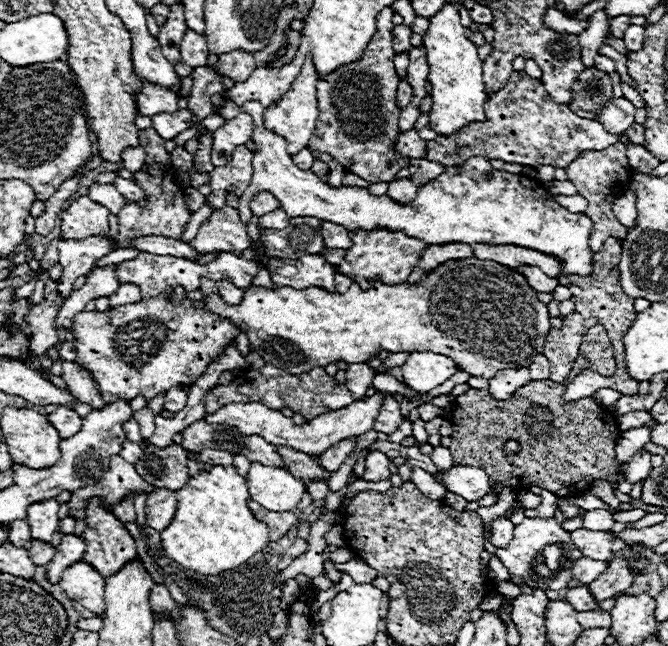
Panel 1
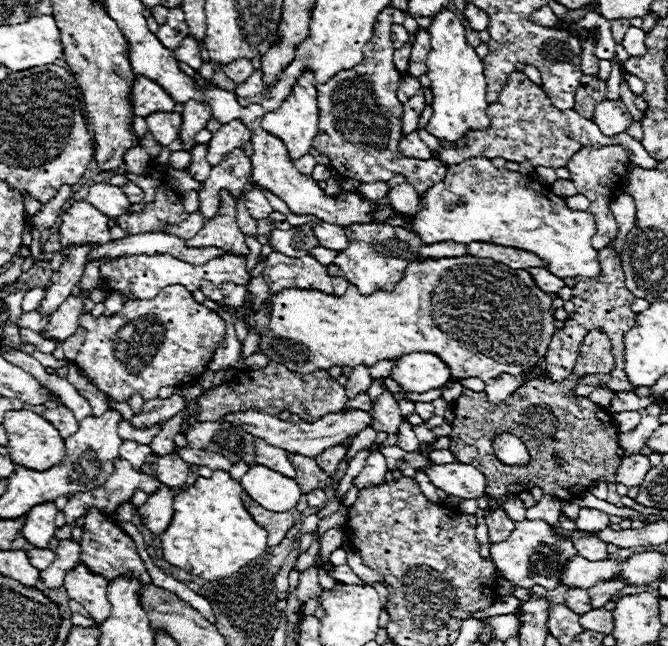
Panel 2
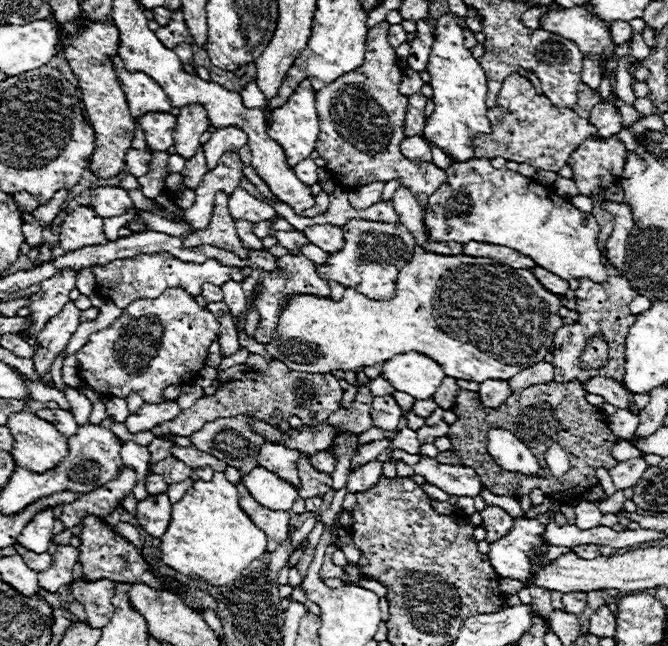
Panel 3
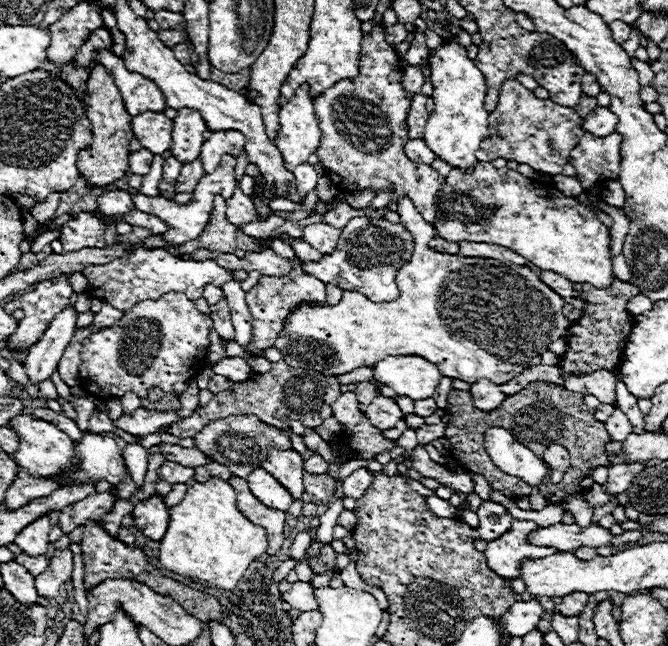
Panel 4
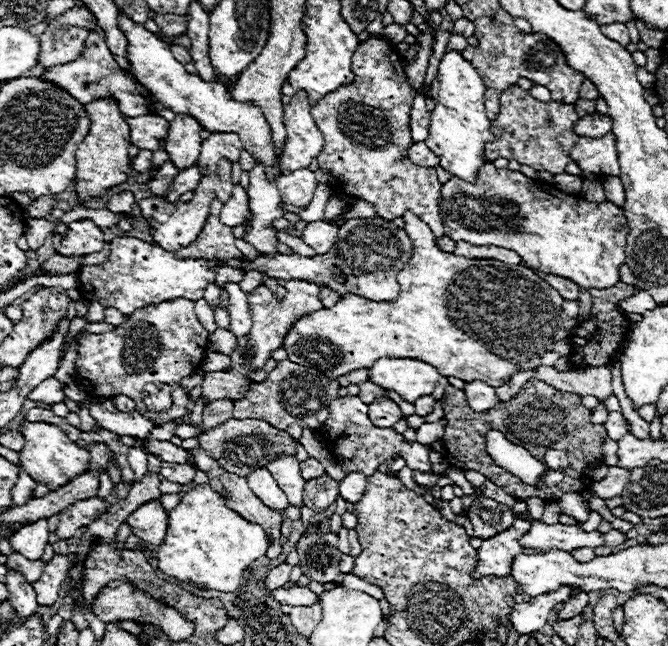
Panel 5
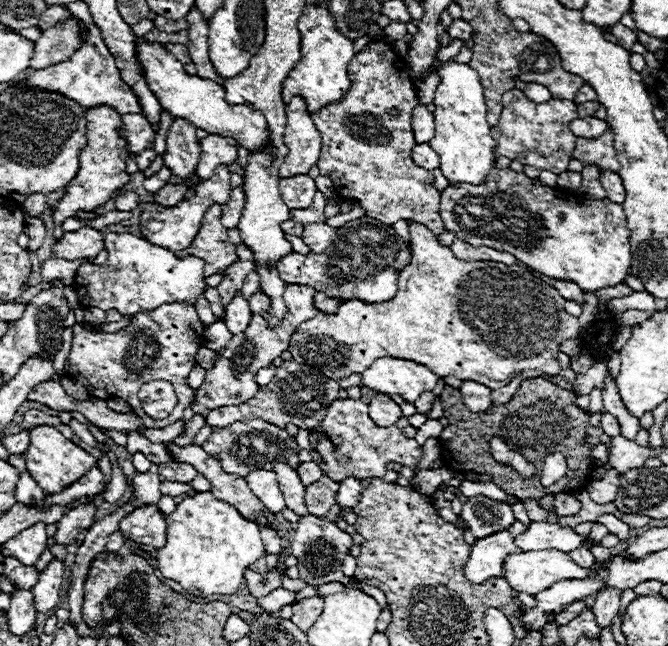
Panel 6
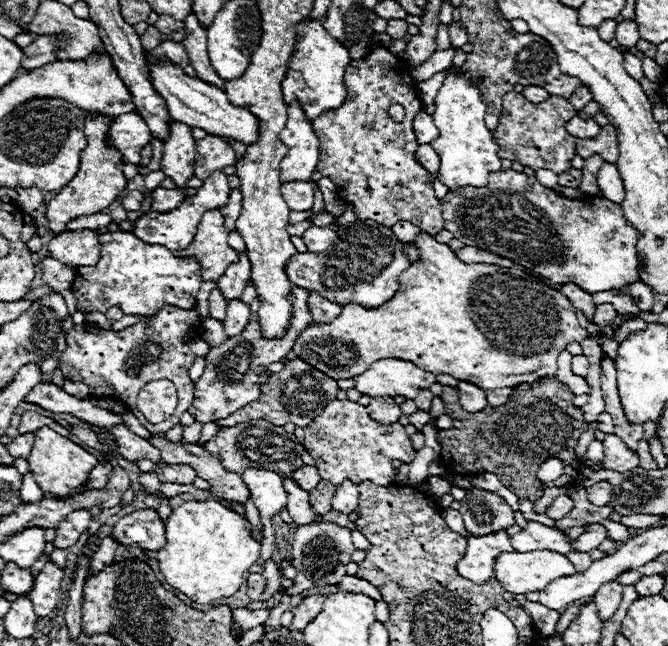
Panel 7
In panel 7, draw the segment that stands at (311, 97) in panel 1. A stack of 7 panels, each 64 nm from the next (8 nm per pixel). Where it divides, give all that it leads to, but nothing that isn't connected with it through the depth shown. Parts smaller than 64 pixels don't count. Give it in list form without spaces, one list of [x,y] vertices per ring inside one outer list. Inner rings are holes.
[[[298,102],[288,106],[288,116],[288,124],[282,130],[282,142],[288,146],[288,154],[280,162],[280,180],[310,182],[318,164],[318,138]]]

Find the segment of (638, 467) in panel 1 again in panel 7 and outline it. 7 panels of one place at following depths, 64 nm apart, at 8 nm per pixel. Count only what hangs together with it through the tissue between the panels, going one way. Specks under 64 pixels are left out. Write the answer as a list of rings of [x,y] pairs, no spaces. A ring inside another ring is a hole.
[[[600,482],[600,484],[586,488],[586,498],[594,506],[606,506],[610,502],[610,490],[612,488],[608,486],[608,482]]]

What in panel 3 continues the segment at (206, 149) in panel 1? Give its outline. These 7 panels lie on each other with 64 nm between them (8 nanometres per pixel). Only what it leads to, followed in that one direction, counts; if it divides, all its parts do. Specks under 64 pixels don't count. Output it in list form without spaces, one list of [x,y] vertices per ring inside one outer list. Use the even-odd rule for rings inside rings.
[[[198,150],[192,160],[186,162],[184,170],[182,170],[182,176],[184,176],[184,186],[186,190],[196,190],[204,178],[204,174],[208,172],[206,168],[206,160],[204,160],[204,152]]]

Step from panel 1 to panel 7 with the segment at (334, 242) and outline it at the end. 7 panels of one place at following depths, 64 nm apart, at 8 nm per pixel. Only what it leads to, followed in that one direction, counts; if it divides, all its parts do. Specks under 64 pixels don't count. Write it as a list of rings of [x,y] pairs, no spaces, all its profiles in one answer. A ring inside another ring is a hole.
[[[312,226],[312,228],[308,228],[306,232],[304,232],[304,242],[306,242],[306,248],[310,250],[310,252],[322,252],[322,250],[326,250],[332,242],[334,242],[334,238],[336,238],[336,234],[334,234],[334,230],[332,228],[318,228],[318,226]]]

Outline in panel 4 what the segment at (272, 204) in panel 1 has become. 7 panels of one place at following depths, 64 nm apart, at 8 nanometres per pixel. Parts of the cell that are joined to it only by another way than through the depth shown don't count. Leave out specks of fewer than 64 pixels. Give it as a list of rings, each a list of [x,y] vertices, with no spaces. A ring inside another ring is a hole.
[[[238,186],[234,190],[234,196],[230,200],[226,200],[226,220],[234,226],[258,220],[258,212],[254,208],[252,198],[248,194],[244,194]]]

